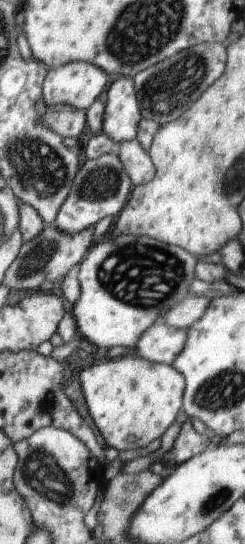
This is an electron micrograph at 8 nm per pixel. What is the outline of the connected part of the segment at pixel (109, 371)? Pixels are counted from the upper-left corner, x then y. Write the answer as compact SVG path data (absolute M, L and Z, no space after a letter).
M122 355L83 370L81 390L106 447L136 450L161 439L182 411L183 374L172 365Z

